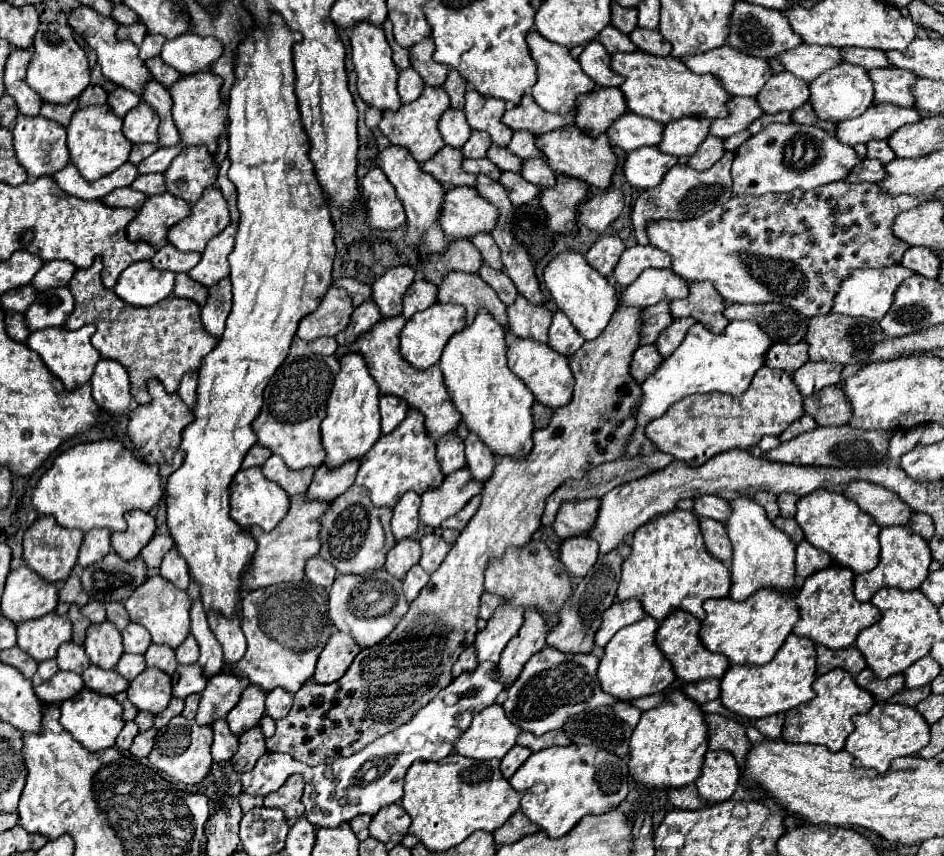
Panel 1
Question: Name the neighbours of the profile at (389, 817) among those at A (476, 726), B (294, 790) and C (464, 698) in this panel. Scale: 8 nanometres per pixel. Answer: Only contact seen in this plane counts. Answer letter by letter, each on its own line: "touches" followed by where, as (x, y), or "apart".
A: apart
B: apart
C: touches (385, 806)

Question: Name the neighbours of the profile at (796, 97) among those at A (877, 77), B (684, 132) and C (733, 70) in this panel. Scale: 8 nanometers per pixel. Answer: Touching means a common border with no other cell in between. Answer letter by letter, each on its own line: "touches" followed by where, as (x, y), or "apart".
A: apart
B: apart
C: touches (763, 86)

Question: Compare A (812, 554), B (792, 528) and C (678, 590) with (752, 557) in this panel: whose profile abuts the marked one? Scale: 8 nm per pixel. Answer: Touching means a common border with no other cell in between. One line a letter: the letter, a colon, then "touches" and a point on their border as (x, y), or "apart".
A: touches (794, 562)
B: touches (784, 532)
C: touches (730, 582)

